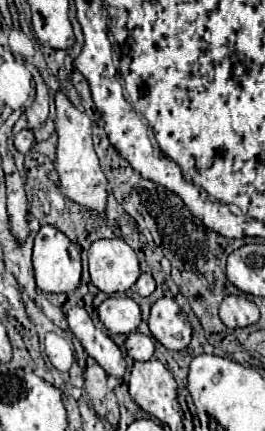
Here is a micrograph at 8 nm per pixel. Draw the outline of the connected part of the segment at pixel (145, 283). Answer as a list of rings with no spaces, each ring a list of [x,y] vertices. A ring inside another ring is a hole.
[[[141,273],[135,287],[133,287],[139,295],[151,295],[155,291],[155,279],[149,273]]]

